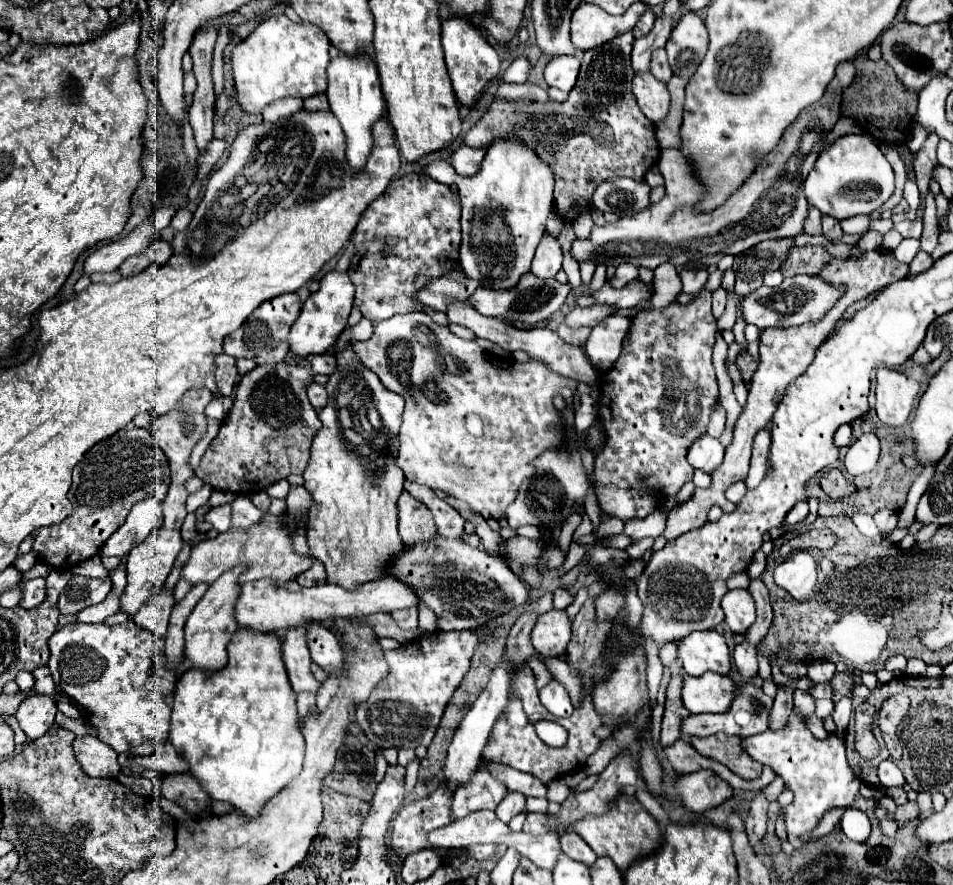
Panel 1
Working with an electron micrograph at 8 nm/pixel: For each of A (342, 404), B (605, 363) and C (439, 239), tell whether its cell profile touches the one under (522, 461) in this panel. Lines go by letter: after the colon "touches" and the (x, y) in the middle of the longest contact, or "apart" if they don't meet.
A: touches (394, 393)
B: apart
C: touches (396, 314)

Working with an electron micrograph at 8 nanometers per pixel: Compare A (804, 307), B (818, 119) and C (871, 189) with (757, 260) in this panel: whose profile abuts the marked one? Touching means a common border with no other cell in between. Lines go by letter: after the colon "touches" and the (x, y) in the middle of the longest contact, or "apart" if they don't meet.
A: touches (751, 291)
B: touches (761, 241)
C: apart

